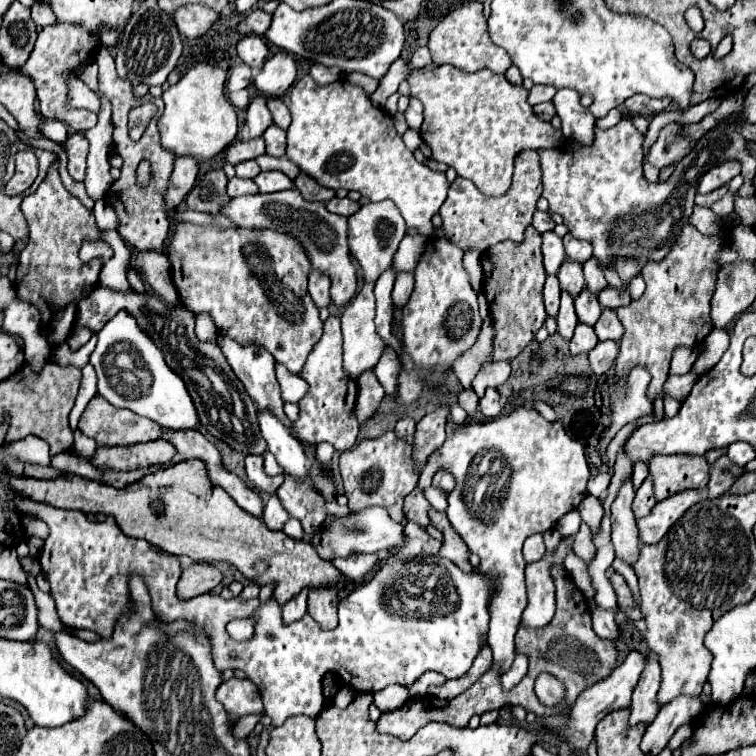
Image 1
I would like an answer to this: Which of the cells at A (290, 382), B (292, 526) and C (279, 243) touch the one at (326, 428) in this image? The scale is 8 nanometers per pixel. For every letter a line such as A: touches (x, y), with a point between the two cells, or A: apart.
A: touches (307, 388)
B: apart
C: touches (313, 348)

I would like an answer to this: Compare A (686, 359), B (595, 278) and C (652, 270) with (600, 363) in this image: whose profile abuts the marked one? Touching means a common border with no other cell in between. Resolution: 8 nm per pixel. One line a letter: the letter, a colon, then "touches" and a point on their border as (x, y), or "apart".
A: apart
B: apart
C: touches (618, 352)

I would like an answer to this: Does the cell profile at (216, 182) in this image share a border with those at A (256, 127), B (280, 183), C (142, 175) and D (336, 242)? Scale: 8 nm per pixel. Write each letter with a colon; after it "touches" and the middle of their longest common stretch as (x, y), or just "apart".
A: apart
B: apart
C: apart
D: touches (226, 205)

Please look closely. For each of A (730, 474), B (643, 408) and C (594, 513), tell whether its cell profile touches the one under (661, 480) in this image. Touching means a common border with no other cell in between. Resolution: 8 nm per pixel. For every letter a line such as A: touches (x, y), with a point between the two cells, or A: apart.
A: touches (708, 479)
B: apart
C: apart

